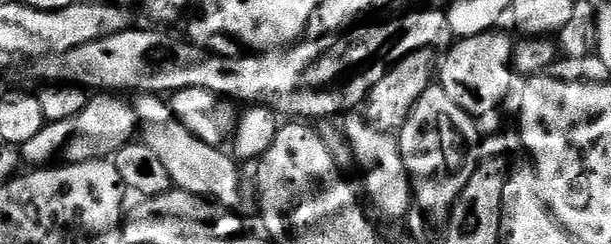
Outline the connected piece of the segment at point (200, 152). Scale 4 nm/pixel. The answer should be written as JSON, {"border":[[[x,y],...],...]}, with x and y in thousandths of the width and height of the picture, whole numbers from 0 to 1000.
{"border":[[[231,381],[216,410],[218,455],[224,467],[229,566],[260,639],[260,660],[273,689],[273,725],[280,725],[283,766],[291,783],[319,791],[334,816],[347,816],[360,848],[378,857],[396,889],[408,889],[417,865],[417,799],[401,754],[394,721],[390,656],[368,611],[339,594],[339,578],[326,578],[313,529],[283,480],[283,451],[275,418],[257,381]]]}

